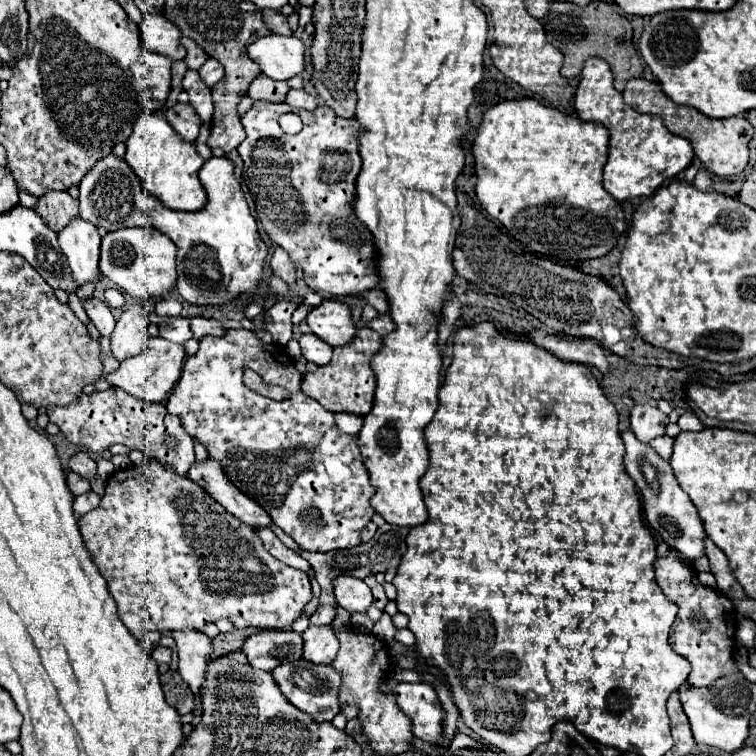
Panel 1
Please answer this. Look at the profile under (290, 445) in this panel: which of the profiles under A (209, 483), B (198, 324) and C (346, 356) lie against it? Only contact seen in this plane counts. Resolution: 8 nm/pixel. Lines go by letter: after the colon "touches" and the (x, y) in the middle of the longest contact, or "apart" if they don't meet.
A: touches (241, 490)
B: touches (212, 334)
C: touches (314, 398)

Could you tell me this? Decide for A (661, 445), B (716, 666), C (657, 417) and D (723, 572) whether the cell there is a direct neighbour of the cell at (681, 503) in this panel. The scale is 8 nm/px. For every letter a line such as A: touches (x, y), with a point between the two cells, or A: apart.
A: touches (658, 453)
B: touches (679, 555)
C: touches (637, 438)
D: touches (703, 546)

